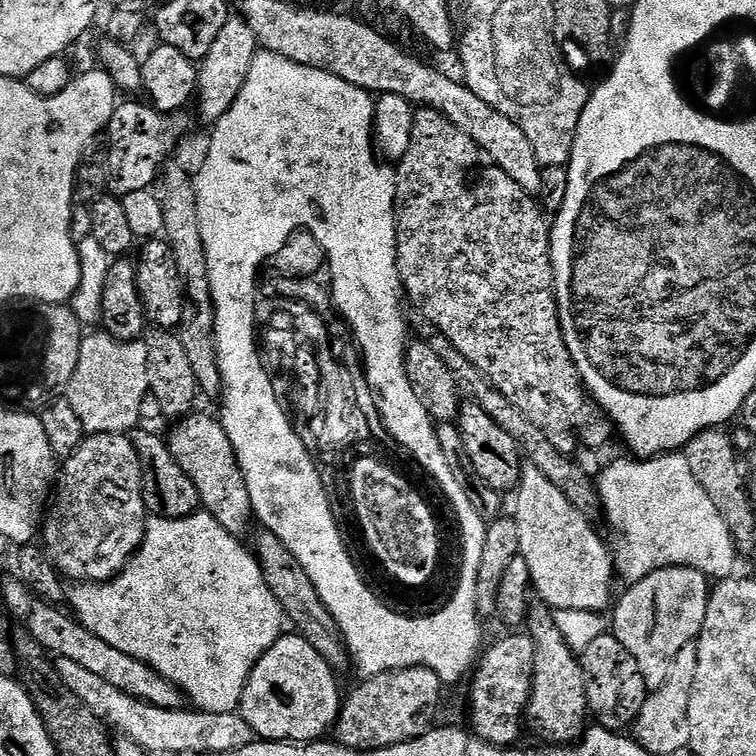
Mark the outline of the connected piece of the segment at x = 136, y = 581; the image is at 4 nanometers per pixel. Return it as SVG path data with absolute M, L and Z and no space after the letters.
M207 514L186 516L183 520L171 518L160 518L156 525L153 523L147 531L144 543L140 551L136 553L133 561L113 582L93 584L91 582L76 582L67 589L67 603L72 604L71 611L75 614L82 627L90 630L115 650L122 650L130 658L140 659L148 667L153 668L159 675L164 676L170 683L175 684L184 693L189 701L192 700L201 712L213 712L214 714L226 714L236 712L240 706L240 700L244 697L244 687L248 684L250 674L254 666L274 646L274 642L285 635L286 615L285 608L279 604L277 598L271 593L269 586L264 581L263 570L260 561L255 555L251 556L246 549L240 545L241 541L232 533L220 525L214 517Z

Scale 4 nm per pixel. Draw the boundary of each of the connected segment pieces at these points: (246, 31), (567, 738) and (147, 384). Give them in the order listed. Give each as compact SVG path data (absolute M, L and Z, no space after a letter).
M229 17L221 34L218 34L217 41L212 45L210 54L199 67L196 105L198 104L200 116L208 126L216 125L231 110L237 96L241 94L253 59L259 50L259 40L253 28L243 20L243 17Z
M536 598L531 601L526 632L536 647L527 723L544 739L541 741L552 746L571 746L583 737L590 724L588 691L581 657L567 644L566 638L555 624L553 609L544 600Z
M105 331L85 335L79 364L68 387L67 399L80 417L84 428L92 434L118 433L125 435L135 431L141 425L144 402L151 393L150 352L145 341L122 342L114 339Z

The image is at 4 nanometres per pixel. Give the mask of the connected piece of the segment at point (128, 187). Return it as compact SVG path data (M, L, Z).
M136 98L125 99L119 105L110 128L111 158L113 178L111 187L117 188L124 197L135 191L146 191L161 179L164 159L176 148L176 143L183 138L191 126L192 120L187 114L165 115L147 104L139 104Z

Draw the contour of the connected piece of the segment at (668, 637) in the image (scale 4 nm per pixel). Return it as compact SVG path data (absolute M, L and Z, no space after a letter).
M683 566L679 568L659 568L658 570L651 572L646 578L635 581L635 583L633 583L629 588L632 589L630 589L621 600L619 597L619 599L615 601L614 607L611 609L611 611L613 610L613 612L610 612L611 635L616 636L618 642L622 642L622 646L626 646L626 650L630 650L630 654L634 654L638 666L642 669L645 678L649 682L663 681L665 677L669 675L669 669L672 667L676 655L679 654L679 651L682 650L683 647L686 647L687 644L693 643L693 641L699 637L702 626L706 622L706 610L708 609L708 597L710 595L709 577L705 576L704 573L699 572L697 568L686 568Z

